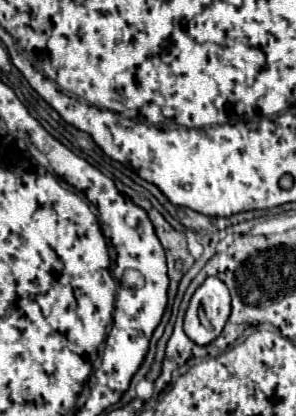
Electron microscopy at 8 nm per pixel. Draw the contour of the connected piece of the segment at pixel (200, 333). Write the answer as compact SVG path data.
M207 278L191 296L185 312L185 334L195 344L213 342L231 314L227 286L219 278Z

